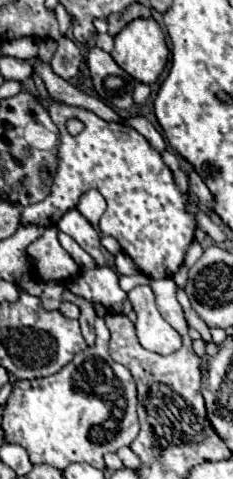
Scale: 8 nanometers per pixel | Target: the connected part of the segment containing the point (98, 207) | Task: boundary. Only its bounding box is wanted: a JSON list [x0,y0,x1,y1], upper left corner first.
[77,190,105,226]

